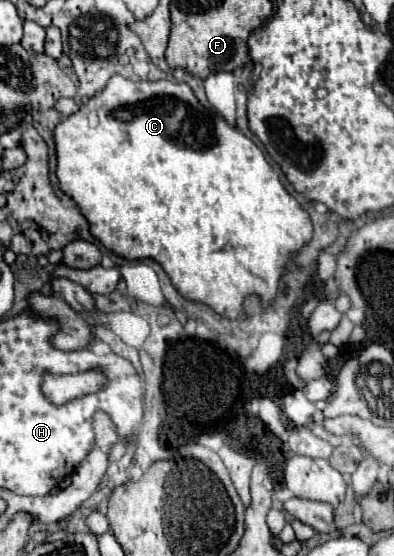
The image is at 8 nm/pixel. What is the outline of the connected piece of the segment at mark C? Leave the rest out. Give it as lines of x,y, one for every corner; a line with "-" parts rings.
112,76
110,82
102,92
88,98
78,112
62,118
54,128
54,144
56,144
56,176
60,190
70,196
76,206
80,208
82,216
90,224
90,232
94,238
102,242
108,250
112,250
118,256
124,256
128,260
142,260
152,258
156,260
176,286
176,290
184,298
192,298
198,302
208,304
218,314
234,320
242,318
242,300
246,294
256,292
262,296
264,304
270,304
276,296
278,280
284,274
284,264
290,258
292,250
300,250
310,238
312,238
312,222
308,214
302,210
302,206
284,190
278,174
272,170
272,166
266,162
262,150
246,138
236,128
228,126
226,120
216,110
206,110
190,90
186,82
174,84
170,80
128,80
124,76

